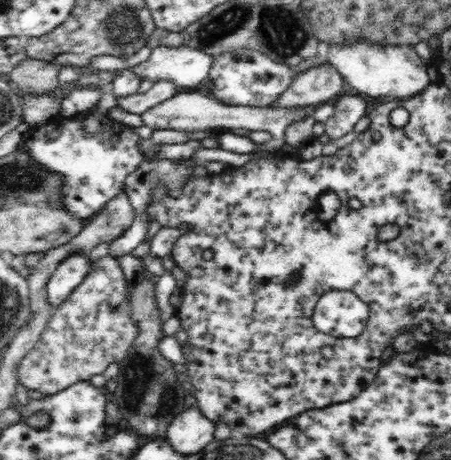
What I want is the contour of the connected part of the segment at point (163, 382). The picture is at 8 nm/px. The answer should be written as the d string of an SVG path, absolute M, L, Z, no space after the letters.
M148 274L141 282L141 290L133 290L132 306L139 334L127 358L118 362L118 374L115 377L118 387L113 392L113 402L120 411L119 423L124 430L141 436L166 435L169 424L182 413L188 388L175 371L175 363L165 359L157 348L166 336L161 331L162 313L157 307L155 293L157 282L155 275Z

